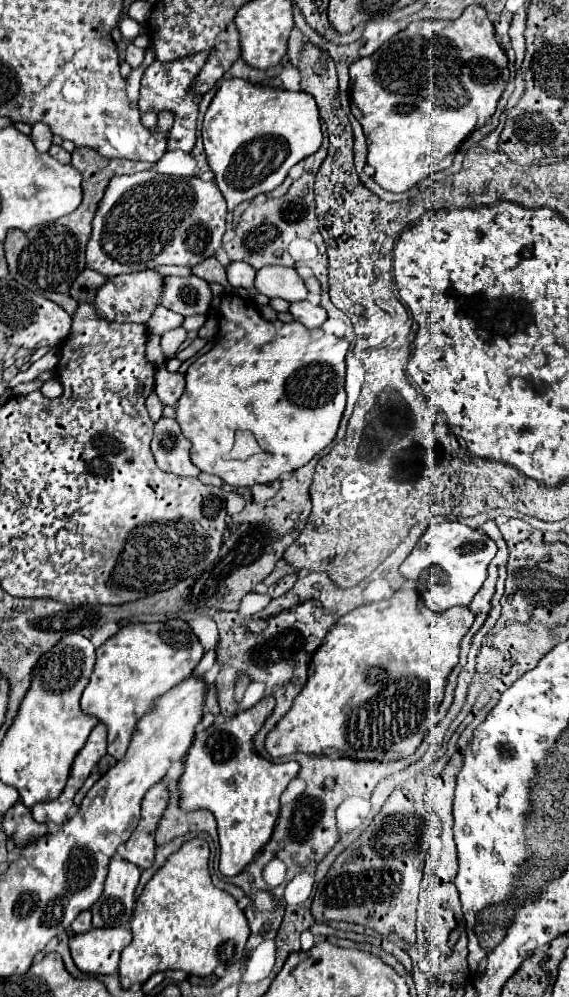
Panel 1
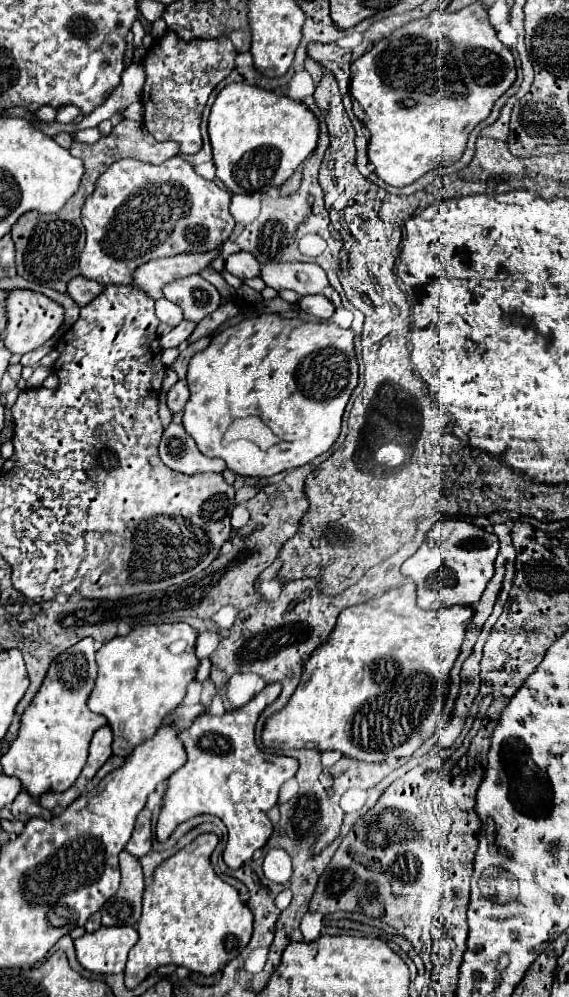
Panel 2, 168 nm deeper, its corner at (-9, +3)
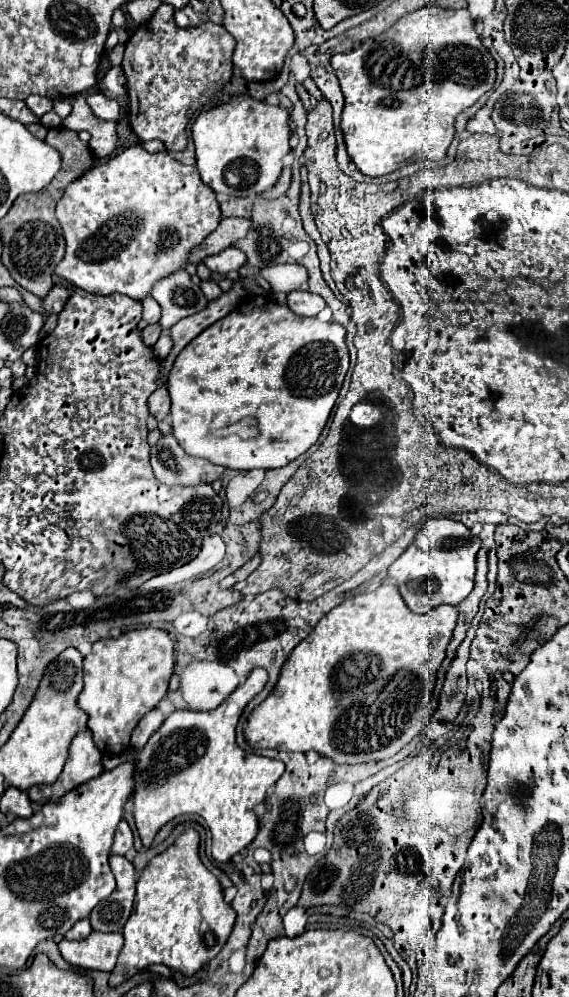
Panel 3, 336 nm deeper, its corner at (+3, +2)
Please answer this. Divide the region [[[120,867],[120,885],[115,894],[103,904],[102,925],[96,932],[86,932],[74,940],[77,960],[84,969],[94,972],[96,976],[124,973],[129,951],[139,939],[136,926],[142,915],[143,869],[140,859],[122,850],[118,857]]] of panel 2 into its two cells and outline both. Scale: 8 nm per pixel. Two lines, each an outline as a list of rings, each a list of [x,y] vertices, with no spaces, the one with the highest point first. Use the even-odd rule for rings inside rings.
[[[122,850],[118,857],[120,885],[115,894],[103,904],[102,925],[105,927],[132,926],[136,928],[142,915],[143,869],[140,859]]]
[[[132,926],[105,927],[74,940],[77,960],[96,976],[124,973],[129,951],[139,939]]]

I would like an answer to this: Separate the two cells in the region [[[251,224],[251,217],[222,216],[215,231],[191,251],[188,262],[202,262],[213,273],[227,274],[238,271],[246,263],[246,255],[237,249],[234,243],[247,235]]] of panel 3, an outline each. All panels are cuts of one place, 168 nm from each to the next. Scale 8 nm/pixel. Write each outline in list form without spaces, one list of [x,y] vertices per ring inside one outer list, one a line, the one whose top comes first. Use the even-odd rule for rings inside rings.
[[[222,216],[215,231],[212,231],[201,245],[191,251],[188,262],[194,264],[200,263],[204,257],[215,255],[223,251],[226,247],[234,246],[237,240],[247,235],[251,224],[251,217]]]
[[[235,246],[226,247],[220,253],[204,257],[202,263],[213,273],[227,274],[238,271],[246,263],[246,255]]]

